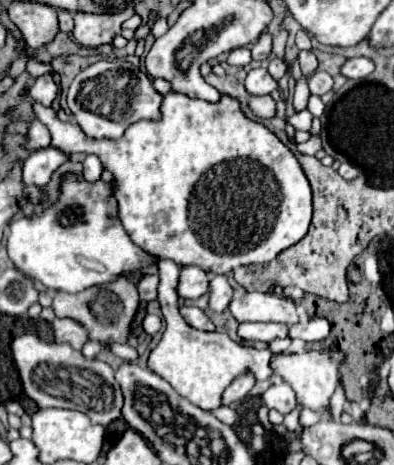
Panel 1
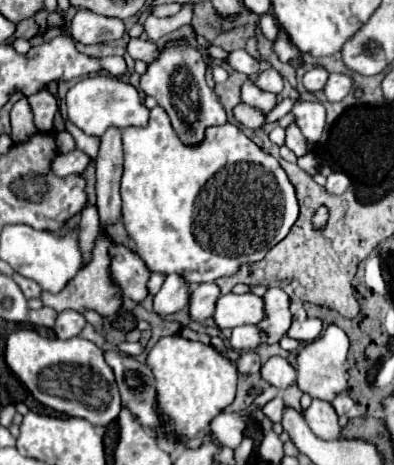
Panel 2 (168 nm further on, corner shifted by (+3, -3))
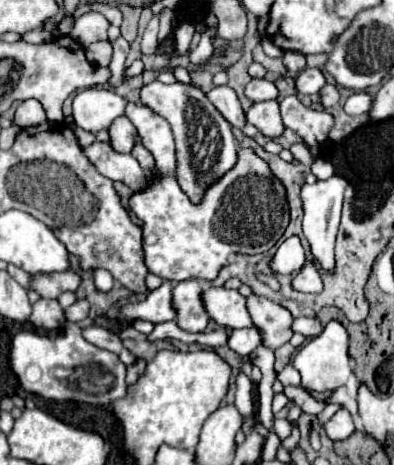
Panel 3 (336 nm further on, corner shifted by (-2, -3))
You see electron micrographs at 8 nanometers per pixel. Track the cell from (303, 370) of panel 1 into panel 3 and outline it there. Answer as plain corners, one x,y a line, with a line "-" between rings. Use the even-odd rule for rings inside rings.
340,407
340,409
334,413
334,417
326,423
324,429
326,429
326,433
328,433
328,437
330,437
332,441
348,439
348,437
356,431
354,421
352,421
352,415
350,415
348,409
344,409
344,407

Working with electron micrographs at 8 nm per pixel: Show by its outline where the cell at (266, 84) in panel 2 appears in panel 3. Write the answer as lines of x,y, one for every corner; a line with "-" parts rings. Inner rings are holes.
252,79
248,85
246,85
246,97
252,101
252,103
260,103
260,101
270,101
270,99
276,99
278,97
278,89
272,81
268,79

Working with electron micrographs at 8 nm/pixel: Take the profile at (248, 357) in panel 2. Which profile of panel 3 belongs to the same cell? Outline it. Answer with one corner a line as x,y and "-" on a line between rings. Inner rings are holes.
250,295
246,299
246,307
252,315
254,325
262,331
262,339
268,347
278,349
280,345
290,341
294,331
290,327
292,315
288,313
288,309
260,295

